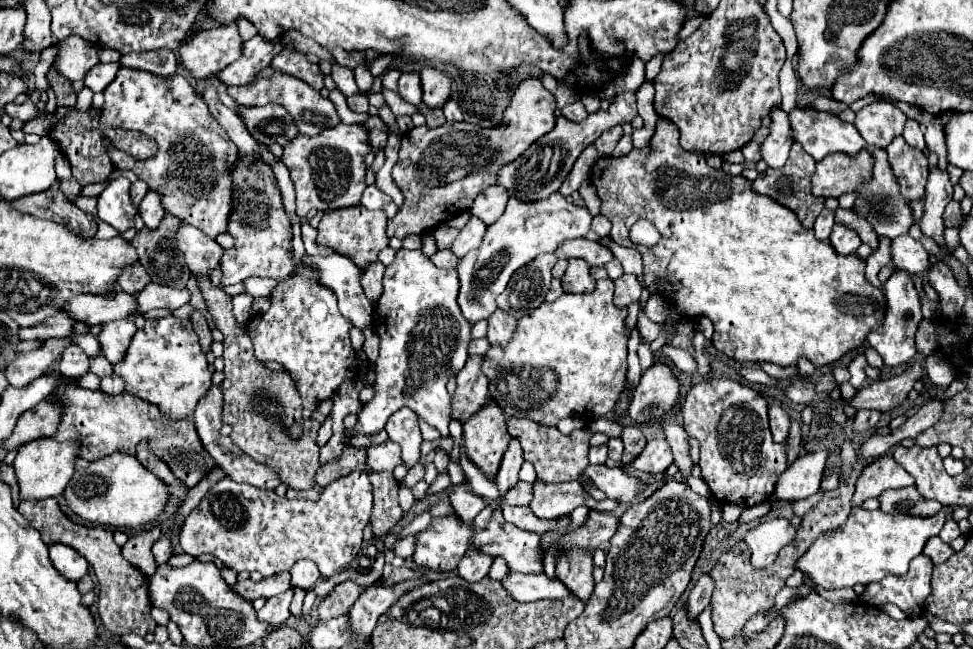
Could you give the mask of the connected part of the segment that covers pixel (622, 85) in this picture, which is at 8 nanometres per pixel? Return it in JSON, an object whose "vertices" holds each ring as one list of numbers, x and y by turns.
{"vertices":[[640,57,632,59,628,73,622,79,616,79,616,93,636,91,644,83,644,73,646,73,646,61,642,63]]}

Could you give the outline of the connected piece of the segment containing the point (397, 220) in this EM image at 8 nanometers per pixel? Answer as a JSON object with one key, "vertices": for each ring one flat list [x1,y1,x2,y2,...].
{"vertices":[[528,77,512,93,504,121,496,127,484,129,462,121,444,123,436,129,422,125,404,133,392,179,404,193,406,203,394,219,388,219,388,238,402,239,408,233,430,231,440,221,456,215,456,211,468,211,476,195,496,183,500,167,516,161,534,141,554,129,554,109,554,95,540,79]]}

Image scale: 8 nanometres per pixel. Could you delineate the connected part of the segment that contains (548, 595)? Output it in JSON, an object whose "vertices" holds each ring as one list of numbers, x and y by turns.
{"vertices":[[510,571,510,577,502,579,502,583,508,591,512,591,512,597,522,603,572,597,572,591,560,579,550,579,548,575,524,575]]}

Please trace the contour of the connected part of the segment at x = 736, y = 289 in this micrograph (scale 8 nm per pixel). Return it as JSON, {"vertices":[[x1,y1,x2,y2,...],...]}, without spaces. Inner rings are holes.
{"vertices":[[664,117,658,119,656,133,654,133,652,141,644,149,634,149,626,157,606,157,606,159,596,161,596,165,592,167,592,183,594,183,596,191,598,191,600,201,602,201,602,215,612,221,612,231,610,231,612,241,622,245,622,247,638,247,638,251,642,255,642,261,644,261,644,281,650,287,650,291,652,293,656,291,656,285,654,285,656,277,662,277,662,279,672,281,672,283,680,281,682,289,674,297,674,303,676,303,680,315,684,319,696,319,700,315,710,317,712,323,714,323,712,345,720,353,724,353,726,357,730,357,734,361,752,361,752,363,770,361,770,363,778,363,778,365,786,367,786,365,798,365,798,359,804,357,816,367,830,365,830,363,842,359,846,353,862,347,868,341,868,335,872,331,876,331,878,327,882,327,882,323,884,323,884,315,886,315,886,307,888,307,886,305,886,297,884,297,882,289,878,289,872,283,868,283,868,279,864,275,864,269,866,269,866,261,864,259,860,259,856,253,852,253,852,255,836,253,836,249,832,247,830,241,820,241,820,239,816,239,812,229,804,229,794,211,790,211,788,207,776,203,774,199,768,199,766,195,756,195,750,189,750,181,746,181,742,175,732,177,732,175,728,175,722,169,712,169,706,163,704,155,696,155,696,153,684,151,680,147,680,143,678,143,678,127,672,121,664,119],[638,219,648,219,658,229,660,241,654,247,634,245,628,239,630,227]]}

